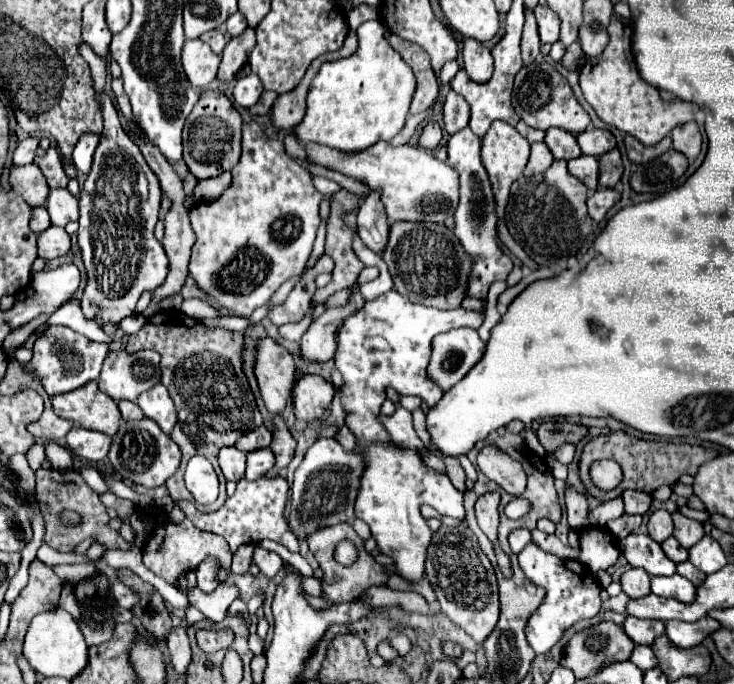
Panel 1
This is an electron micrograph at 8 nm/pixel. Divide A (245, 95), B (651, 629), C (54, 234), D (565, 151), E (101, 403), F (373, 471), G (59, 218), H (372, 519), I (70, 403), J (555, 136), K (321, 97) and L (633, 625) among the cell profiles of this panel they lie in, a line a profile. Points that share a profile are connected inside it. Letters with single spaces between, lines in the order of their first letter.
A
B L
C
D J
E I
F H
G
K

